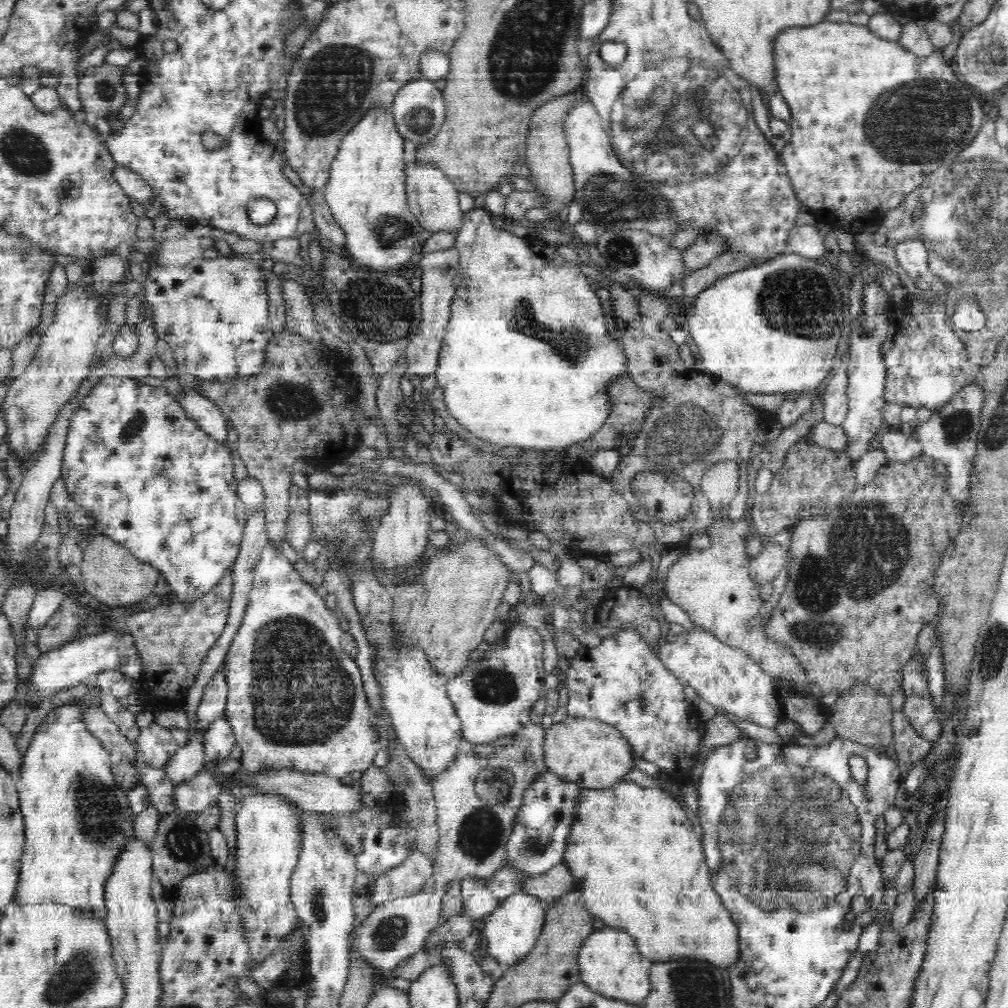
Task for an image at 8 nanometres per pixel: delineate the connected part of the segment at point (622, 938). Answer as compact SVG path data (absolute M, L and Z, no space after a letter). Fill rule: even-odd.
M607 926L595 930L584 939L579 950L577 965L580 982L588 986L592 992L606 998L642 1006L651 993L648 982L650 962L642 960L633 938L624 930Z

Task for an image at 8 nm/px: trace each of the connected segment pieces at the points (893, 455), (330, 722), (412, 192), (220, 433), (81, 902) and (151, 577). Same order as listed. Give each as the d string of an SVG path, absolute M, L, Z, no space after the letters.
M885 431L880 443L889 461L905 462L923 454L920 442L908 431Z
M269 536L265 539L264 548L262 550L262 554L260 557L260 562L256 563L256 566L254 567L254 570L252 570L252 589L249 590L248 594L248 604L246 606L246 610L242 619L242 622L240 624L240 628L236 631L236 634L234 635L234 638L232 638L232 642L230 642L230 646L228 648L228 652L225 654L223 665L220 668L220 671L222 671L222 675L224 675L224 681L226 681L226 685L228 685L228 696L227 696L227 702L226 706L224 708L224 714L222 717L226 719L226 723L230 725L230 728L232 728L232 732L234 733L234 738L236 739L237 745L240 746L242 749L242 755L239 759L240 761L240 768L234 772L234 774L230 775L230 777L225 778L223 775L213 774L210 771L207 771L207 767L203 768L201 771L198 771L198 774L194 776L191 780L185 781L184 783L177 783L176 785L176 801L178 801L178 807L180 807L180 812L200 812L202 810L205 810L206 808L211 808L212 806L217 806L218 800L220 800L221 797L224 796L224 794L228 794L230 798L235 799L235 812L240 812L242 810L243 801L246 800L248 797L252 796L261 796L261 797L268 797L268 798L277 798L277 800L286 802L286 805L293 806L292 803L288 803L286 799L284 799L284 795L280 795L280 792L278 791L268 791L268 788L260 787L259 780L262 777L271 777L272 773L280 773L280 772L288 772L292 771L293 773L322 773L325 774L328 777L335 777L336 779L342 779L343 777L346 777L346 775L352 773L352 772L364 772L367 768L370 768L370 766L373 765L374 757L376 756L376 753L380 751L380 745L376 745L376 737L374 737L374 733L372 733L372 729L369 728L369 712L368 712L368 701L366 699L366 693L364 692L364 689L362 689L362 686L364 686L364 680L362 680L362 674L360 673L360 669L358 668L358 665L356 665L356 661L348 656L346 656L346 653L342 653L342 645L341 645L341 636L342 636L342 629L340 629L339 626L339 613L332 607L330 600L324 599L318 595L313 586L310 584L306 584L306 582L303 582L301 580L301 576L298 574L297 570L294 569L294 565L282 555L280 551L278 551L278 543L273 542Z
M409 159L407 170L407 203L413 212L414 221L432 233L446 232L458 236L464 226L465 212L458 203L460 191L440 169L432 165L416 165Z
M184 387L185 396L179 397L187 414L199 423L200 427L208 432L208 435L216 436L220 443L227 442L230 430L230 418L210 398L199 394L194 390Z
M64 705L52 711L37 728L21 769L16 774L22 813L25 819L25 846L20 874L14 888L16 906L57 904L73 910L77 921L105 923L107 884L120 858L135 839L138 814L132 811L128 791L114 782L109 751L80 719L76 705Z
M100 533L90 534L80 558L80 589L87 592L97 602L111 607L120 607L144 600L153 594L153 589L160 578L160 571L151 564L132 556L122 545Z

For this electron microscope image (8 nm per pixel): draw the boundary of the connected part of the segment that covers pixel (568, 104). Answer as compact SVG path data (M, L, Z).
M583 85L573 87L572 90L540 106L532 115L532 122L529 124L531 129L528 133L525 155L531 163L531 170L535 173L531 180L535 183L536 190L560 200L548 208L551 217L563 218L567 205L573 200L575 194L575 170L571 165L566 124L571 110L580 106L580 102L584 102L585 98Z

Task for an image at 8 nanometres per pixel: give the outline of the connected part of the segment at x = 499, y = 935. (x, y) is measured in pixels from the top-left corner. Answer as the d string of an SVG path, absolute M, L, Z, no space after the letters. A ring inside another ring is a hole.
M518 893L502 901L502 904L487 916L480 936L486 938L488 954L503 968L511 968L523 960L535 948L536 938L545 922L544 905L537 896Z

